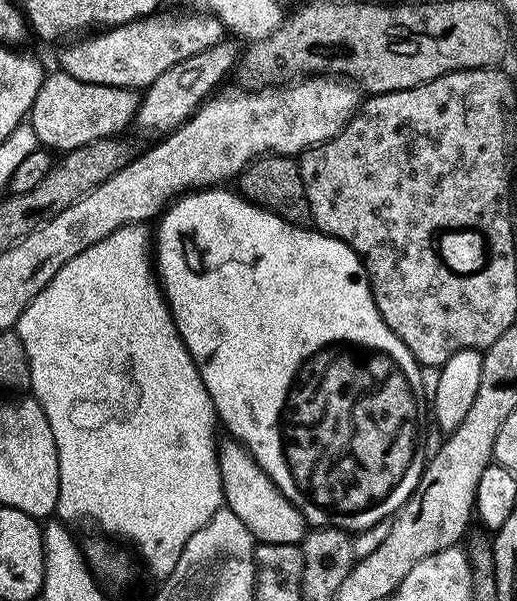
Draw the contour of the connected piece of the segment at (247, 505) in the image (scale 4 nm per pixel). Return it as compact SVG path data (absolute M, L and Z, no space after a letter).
M223 437L218 440L217 450L226 510L239 517L259 543L302 544L303 536L309 530L307 519L279 492L277 485L273 485L247 448L237 439Z

